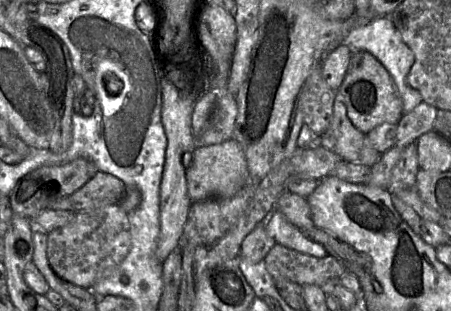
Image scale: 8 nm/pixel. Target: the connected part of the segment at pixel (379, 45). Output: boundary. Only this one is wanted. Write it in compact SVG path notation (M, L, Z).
M377 16L368 24L350 32L349 35L343 39L343 44L351 50L351 53L356 51L370 52L384 65L392 76L403 100L404 114L409 113L423 102L420 92L407 83L407 75L414 63L414 53L410 47L403 42L399 31L395 28L389 17Z

